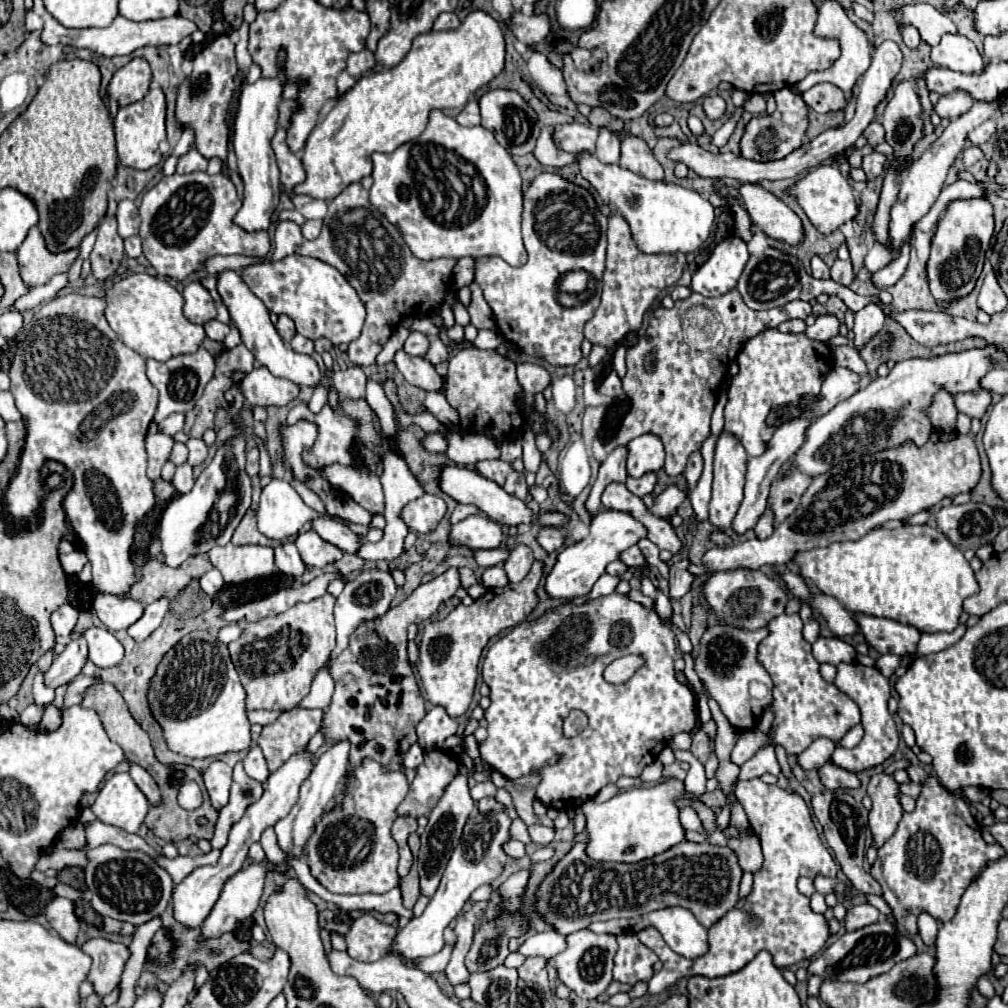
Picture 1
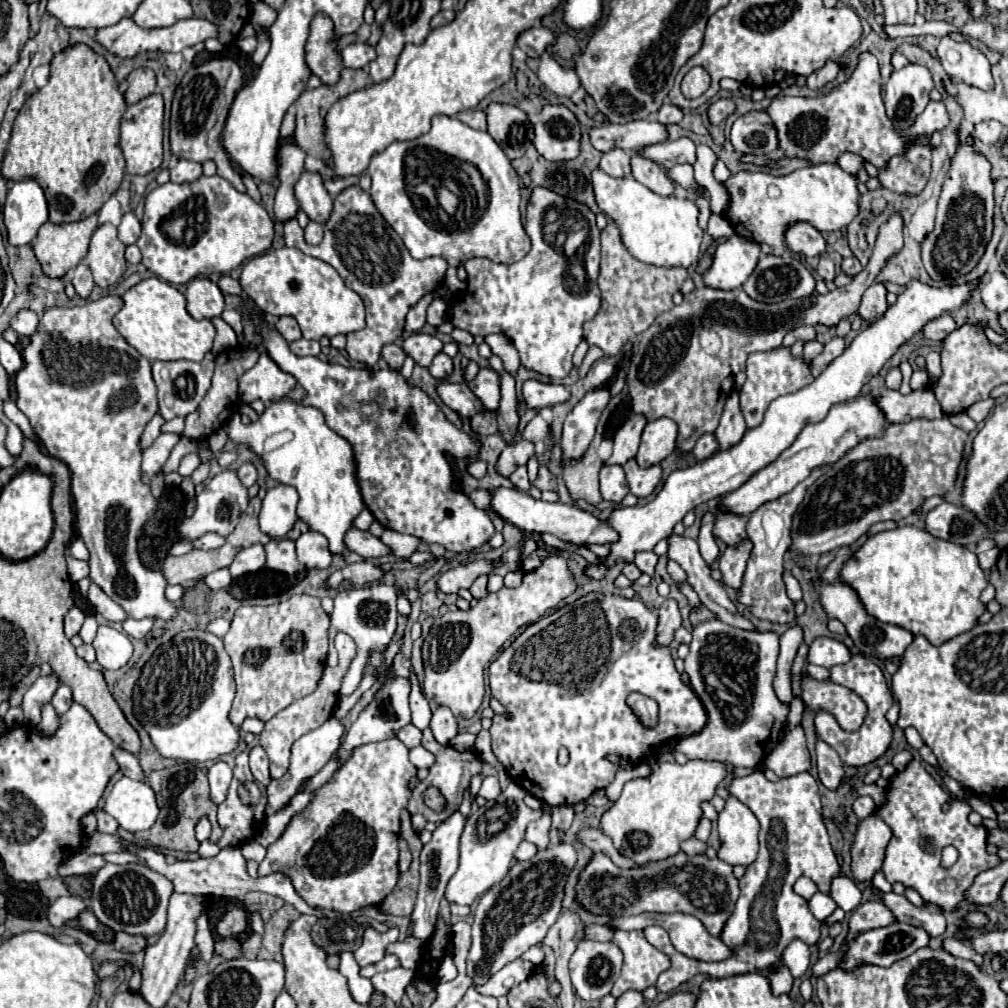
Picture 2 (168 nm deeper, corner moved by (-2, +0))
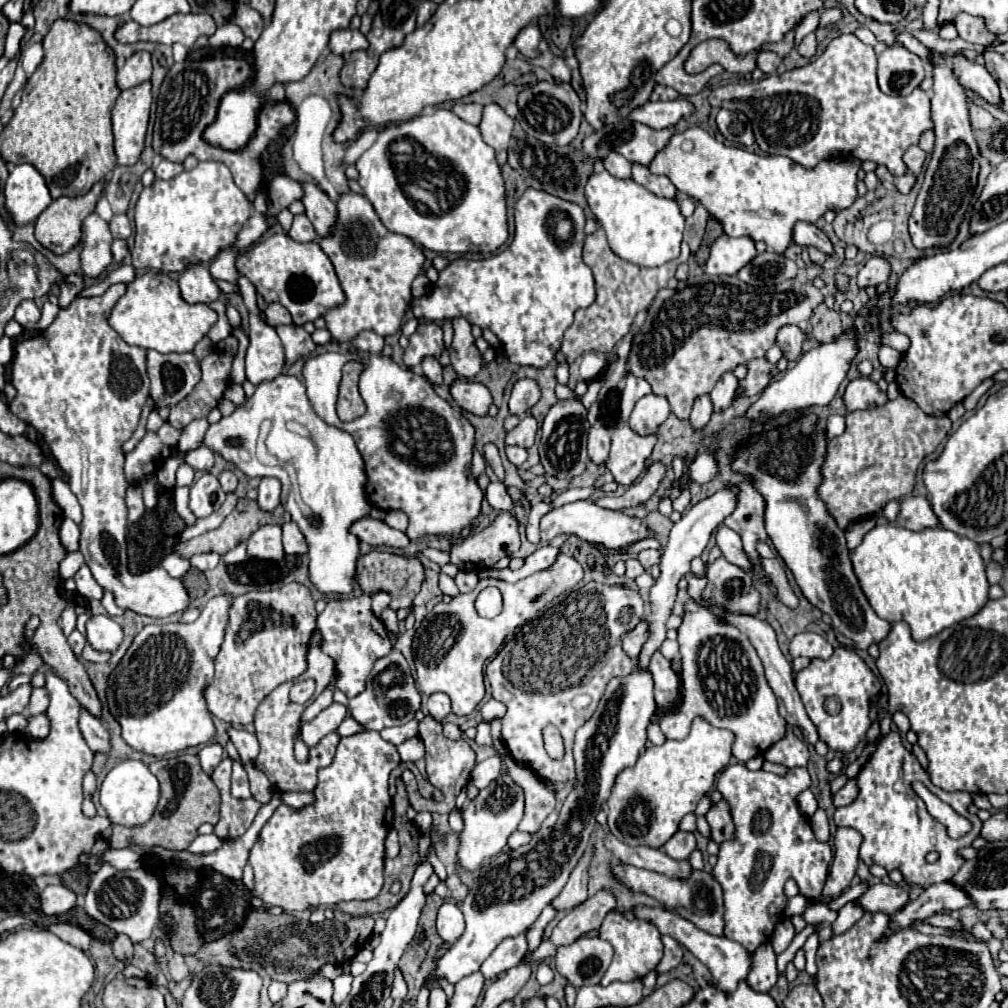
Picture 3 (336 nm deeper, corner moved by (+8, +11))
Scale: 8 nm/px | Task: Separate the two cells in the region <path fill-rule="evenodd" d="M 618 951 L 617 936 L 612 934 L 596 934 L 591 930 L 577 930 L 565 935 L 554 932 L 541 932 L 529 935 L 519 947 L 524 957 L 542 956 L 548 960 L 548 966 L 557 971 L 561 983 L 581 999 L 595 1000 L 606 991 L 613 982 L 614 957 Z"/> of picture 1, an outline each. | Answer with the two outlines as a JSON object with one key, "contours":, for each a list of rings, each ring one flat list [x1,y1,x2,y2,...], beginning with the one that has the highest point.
{"contours":[[[577,930,567,935,567,947,557,956,548,960,548,966,557,971,561,983,581,999,595,1000,613,982,614,957,618,951,617,936,596,934,591,930]],[[541,932,529,935,519,947,519,953,524,957,542,956,552,959,567,947,567,935,554,932]]]}

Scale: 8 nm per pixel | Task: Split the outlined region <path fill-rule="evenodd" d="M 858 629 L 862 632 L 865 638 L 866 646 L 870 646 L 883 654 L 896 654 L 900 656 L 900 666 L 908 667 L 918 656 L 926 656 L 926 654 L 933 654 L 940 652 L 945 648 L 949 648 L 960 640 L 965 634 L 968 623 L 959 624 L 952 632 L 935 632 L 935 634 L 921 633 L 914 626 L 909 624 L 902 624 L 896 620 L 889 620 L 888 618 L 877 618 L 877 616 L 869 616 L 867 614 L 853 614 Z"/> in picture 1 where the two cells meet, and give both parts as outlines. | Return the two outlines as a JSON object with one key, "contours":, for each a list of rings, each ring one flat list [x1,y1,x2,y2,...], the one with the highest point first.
{"contours":[[[853,614,853,616,865,638,866,646,874,648,880,655,903,656,916,650,921,632,914,626,867,614]],[[968,623,959,624,952,632,921,633,920,640,914,653,900,656,900,666,908,667,918,656,926,656,949,648,965,634]]]}

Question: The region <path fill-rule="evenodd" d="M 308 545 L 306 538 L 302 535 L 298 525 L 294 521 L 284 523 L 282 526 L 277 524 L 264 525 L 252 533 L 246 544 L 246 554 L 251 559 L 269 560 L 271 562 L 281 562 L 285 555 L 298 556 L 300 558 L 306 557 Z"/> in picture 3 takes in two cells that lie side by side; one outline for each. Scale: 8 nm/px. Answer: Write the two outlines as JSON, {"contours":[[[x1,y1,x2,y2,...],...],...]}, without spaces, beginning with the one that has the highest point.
{"contours":[[[289,521,281,526,282,529,282,543,285,555,298,556,300,558,306,557,308,545,306,538,302,535,298,525,294,521]],[[264,525,254,531,247,541,246,554,257,561,281,562,285,556,281,525]]]}

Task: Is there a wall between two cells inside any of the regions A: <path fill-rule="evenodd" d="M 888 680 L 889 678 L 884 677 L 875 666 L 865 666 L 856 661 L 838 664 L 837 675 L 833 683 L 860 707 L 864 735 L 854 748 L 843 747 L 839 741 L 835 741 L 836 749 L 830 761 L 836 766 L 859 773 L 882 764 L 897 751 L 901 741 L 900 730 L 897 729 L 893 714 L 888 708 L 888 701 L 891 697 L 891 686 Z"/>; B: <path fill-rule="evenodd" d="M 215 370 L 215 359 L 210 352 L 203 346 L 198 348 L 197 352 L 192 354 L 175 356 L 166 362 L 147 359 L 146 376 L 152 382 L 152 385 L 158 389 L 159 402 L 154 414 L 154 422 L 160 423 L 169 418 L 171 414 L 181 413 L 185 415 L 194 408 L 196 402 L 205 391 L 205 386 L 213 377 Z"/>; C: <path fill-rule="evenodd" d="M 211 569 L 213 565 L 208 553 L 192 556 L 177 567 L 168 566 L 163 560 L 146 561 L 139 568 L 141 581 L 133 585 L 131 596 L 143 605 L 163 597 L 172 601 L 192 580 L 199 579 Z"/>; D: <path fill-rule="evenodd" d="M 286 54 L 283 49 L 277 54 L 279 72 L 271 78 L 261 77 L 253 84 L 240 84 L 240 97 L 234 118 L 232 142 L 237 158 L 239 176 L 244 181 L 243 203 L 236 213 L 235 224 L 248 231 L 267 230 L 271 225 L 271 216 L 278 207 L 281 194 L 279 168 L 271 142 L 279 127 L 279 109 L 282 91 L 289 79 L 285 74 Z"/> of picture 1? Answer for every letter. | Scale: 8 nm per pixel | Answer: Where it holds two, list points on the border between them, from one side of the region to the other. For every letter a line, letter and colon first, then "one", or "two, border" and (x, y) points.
A: one
B: one
C: one
D: one

